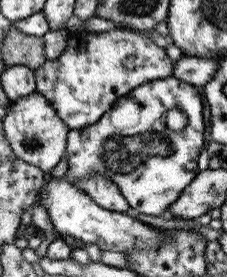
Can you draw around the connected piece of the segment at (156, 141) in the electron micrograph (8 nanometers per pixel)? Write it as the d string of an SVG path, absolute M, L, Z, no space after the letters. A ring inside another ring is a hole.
M173 76L144 83L116 100L112 109L96 123L68 132L66 151L69 168L64 179L75 185L75 181L80 178L86 179L91 175L106 176L118 186L120 193L128 201L131 211L146 215L165 215L170 204L180 197L182 190L188 187L198 175L198 157L206 145L206 139L204 139L206 125L202 113L204 113L204 103L196 86ZM170 109L180 109L186 113L188 121L182 130L167 129L166 112Z

